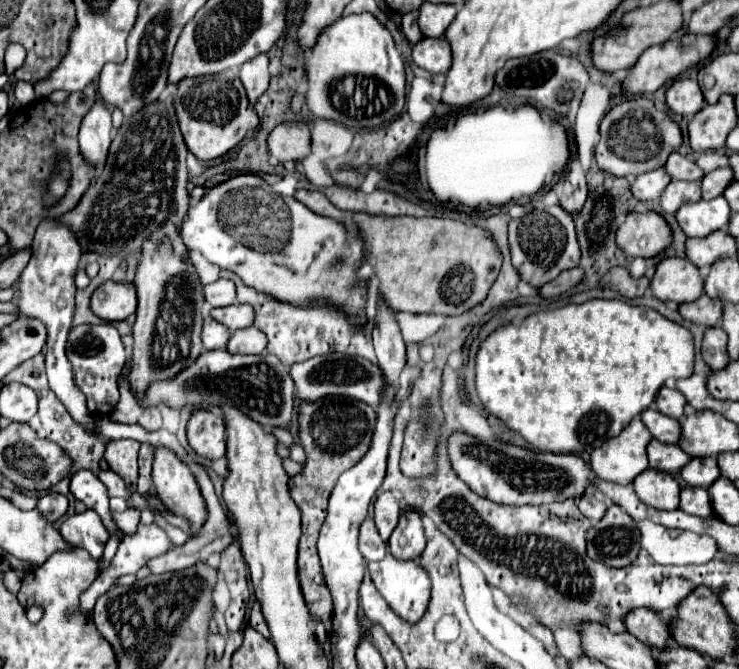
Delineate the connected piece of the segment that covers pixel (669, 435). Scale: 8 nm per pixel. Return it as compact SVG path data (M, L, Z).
M649 408L641 414L641 420L645 422L645 426L649 428L649 432L653 434L653 438L657 438L659 442L665 444L677 444L677 440L681 438L681 424L675 418L663 416L659 410Z

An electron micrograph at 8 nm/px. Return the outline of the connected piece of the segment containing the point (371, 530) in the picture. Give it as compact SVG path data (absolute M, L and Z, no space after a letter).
M365 518L361 528L359 528L359 552L369 562L379 562L387 554L385 542L381 540L381 536L379 536L379 532L375 528L375 522L371 518Z

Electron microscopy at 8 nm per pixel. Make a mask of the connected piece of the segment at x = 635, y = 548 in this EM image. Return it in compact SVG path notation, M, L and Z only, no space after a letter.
M613 504L605 512L605 516L595 524L595 528L587 532L587 544L591 546L589 556L593 556L597 562L603 562L605 566L611 566L611 568L625 568L633 564L633 560L637 560L637 554L641 550L641 536L635 520L621 506Z

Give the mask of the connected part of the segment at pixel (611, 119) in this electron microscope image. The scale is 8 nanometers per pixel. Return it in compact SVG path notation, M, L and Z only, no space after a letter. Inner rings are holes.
M635 96L611 108L601 120L601 140L595 148L595 160L601 170L613 176L639 176L663 168L667 156L679 150L681 142L681 128L665 112L659 112L649 98Z

